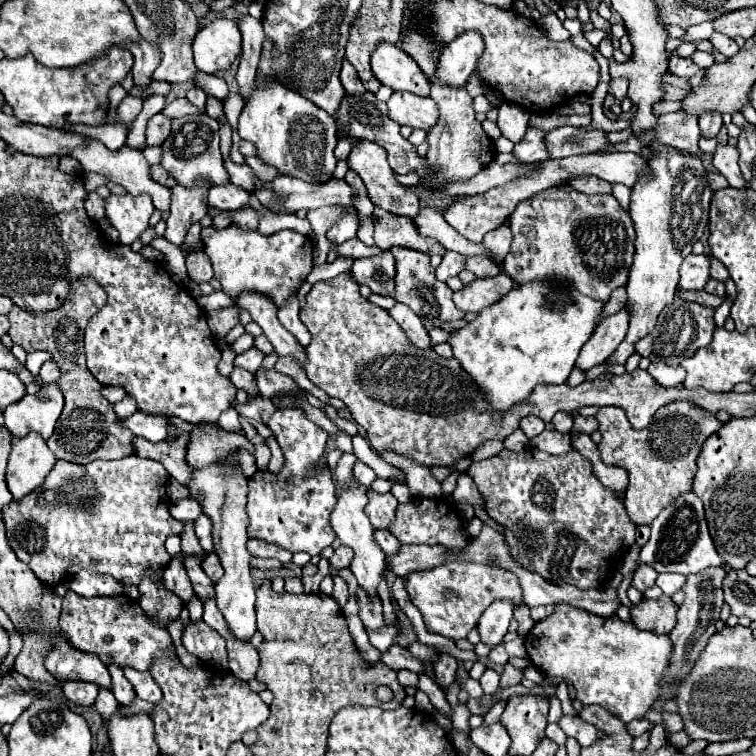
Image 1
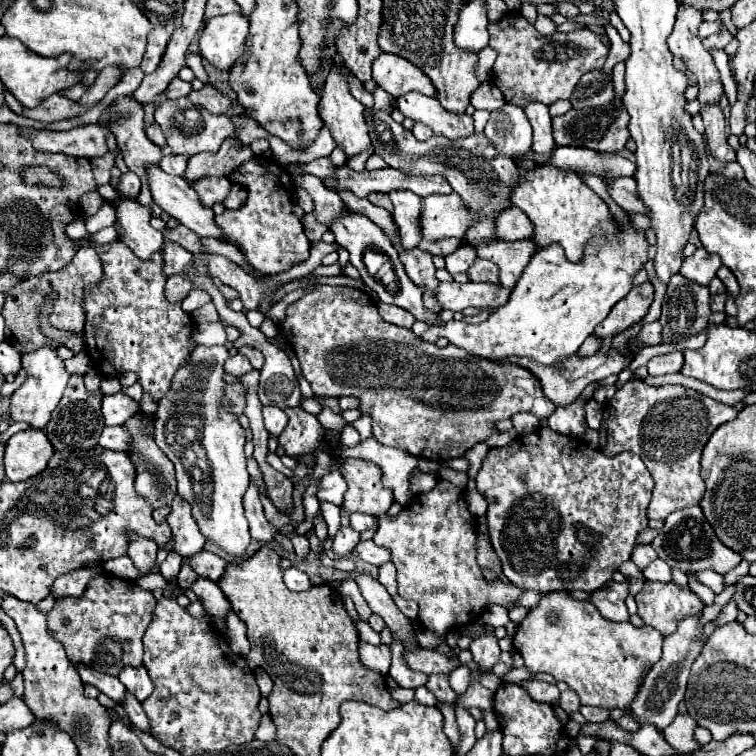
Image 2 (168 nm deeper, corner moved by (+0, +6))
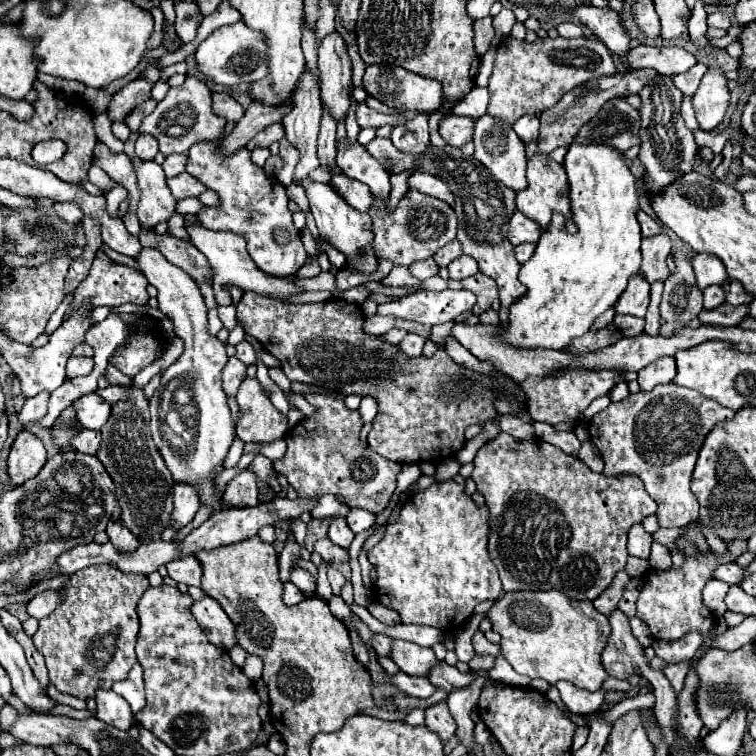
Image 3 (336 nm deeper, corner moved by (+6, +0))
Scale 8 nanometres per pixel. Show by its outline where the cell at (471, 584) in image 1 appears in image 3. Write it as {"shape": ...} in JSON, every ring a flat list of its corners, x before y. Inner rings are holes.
{"shape":[[450,481,432,483,426,491,412,495,404,507,402,515,396,523,388,525,382,541,378,541,368,551,368,561,378,571,376,595,380,603,390,609,396,609,402,617,402,623,416,625,432,625,448,631,458,631,472,617,474,607,482,601,482,593,478,597,478,583,482,583,482,571,474,569,474,551,488,551,488,511,486,507,476,507,474,501,464,493,464,487]]}

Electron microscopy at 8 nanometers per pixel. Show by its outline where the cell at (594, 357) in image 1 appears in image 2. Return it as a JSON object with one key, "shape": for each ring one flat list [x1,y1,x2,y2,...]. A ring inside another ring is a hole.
{"shape":[[650,281,632,287,628,297,624,297,624,301,616,303,612,307,612,311,608,313,608,317,596,327,594,335,600,339,612,337,612,335,632,327,634,323,642,321,642,317,648,313,652,297,654,297,654,287]]}

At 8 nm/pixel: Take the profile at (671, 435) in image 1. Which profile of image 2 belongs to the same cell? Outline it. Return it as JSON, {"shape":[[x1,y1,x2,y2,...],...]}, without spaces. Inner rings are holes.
{"shape":[[628,381,622,389,616,391,616,395,606,403,602,427,600,427,600,451,604,455,618,455,622,451,632,451,640,455,644,465,648,467,656,487,652,491,652,501,648,505,648,519,660,519,664,521,672,511,686,509,690,505,698,505,704,495,704,481,700,477,700,455,714,433,722,423,728,423,736,419,738,411,736,407,718,403,694,389,686,389,682,385,662,385,662,387,650,387,644,381]]}

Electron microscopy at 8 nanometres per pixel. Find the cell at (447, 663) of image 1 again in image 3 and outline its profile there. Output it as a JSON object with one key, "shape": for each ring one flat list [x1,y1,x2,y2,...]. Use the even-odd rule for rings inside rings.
{"shape":[[444,701,426,707,426,727,430,731,436,731,442,741,448,741,454,735,456,725,454,725,454,719]]}

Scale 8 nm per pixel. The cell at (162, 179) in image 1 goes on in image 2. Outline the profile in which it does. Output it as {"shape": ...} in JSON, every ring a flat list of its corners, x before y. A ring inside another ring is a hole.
{"shape":[[170,155,170,157,162,157,160,161,160,169,170,175,184,175,186,165,188,165,188,157,184,155]]}

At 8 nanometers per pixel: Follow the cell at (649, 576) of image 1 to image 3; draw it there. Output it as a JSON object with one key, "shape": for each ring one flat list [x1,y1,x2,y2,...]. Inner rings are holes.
{"shape":[[634,525,634,527,628,531,628,553,630,553,632,557,648,559,648,555,650,555,650,545,652,545,652,537,650,537,650,533,644,531,642,525]]}

